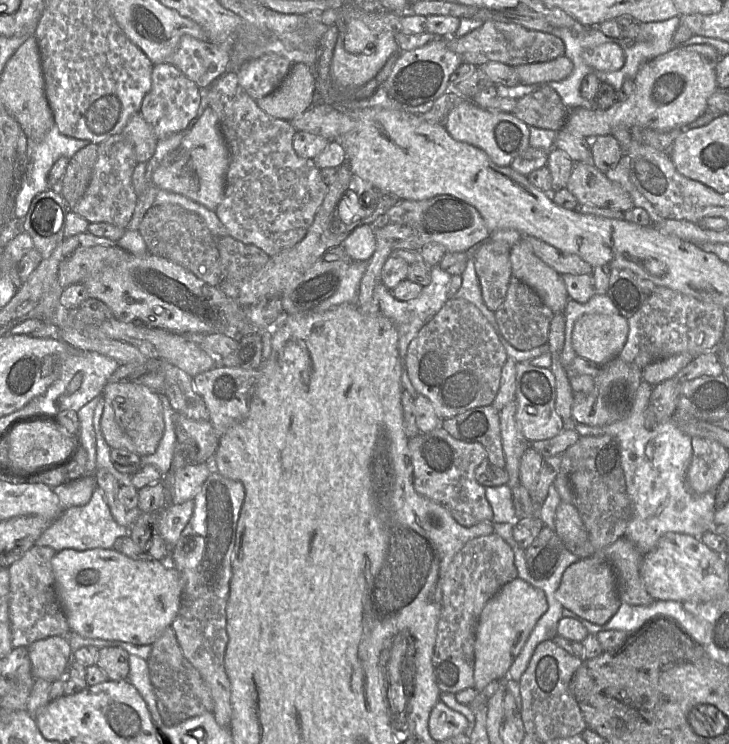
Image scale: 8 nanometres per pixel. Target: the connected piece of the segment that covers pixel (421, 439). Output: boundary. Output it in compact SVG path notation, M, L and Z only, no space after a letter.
M438 426L409 438L408 449L413 465L413 485L419 495L443 505L460 525L492 522L493 512L485 496L485 487L475 477L476 468L487 457L483 445L457 440Z

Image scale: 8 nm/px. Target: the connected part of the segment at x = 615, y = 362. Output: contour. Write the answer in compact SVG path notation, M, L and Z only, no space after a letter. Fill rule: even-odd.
M618 356L604 364L593 377L591 392L573 393L572 419L574 423L588 426L603 426L624 419L631 411L636 390L642 379L641 369L637 365L625 362Z

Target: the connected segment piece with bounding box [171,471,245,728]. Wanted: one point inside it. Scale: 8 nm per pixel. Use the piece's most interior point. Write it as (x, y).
(203, 555)

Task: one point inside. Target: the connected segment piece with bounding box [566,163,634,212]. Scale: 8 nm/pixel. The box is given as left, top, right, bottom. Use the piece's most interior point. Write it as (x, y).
(589, 185)

